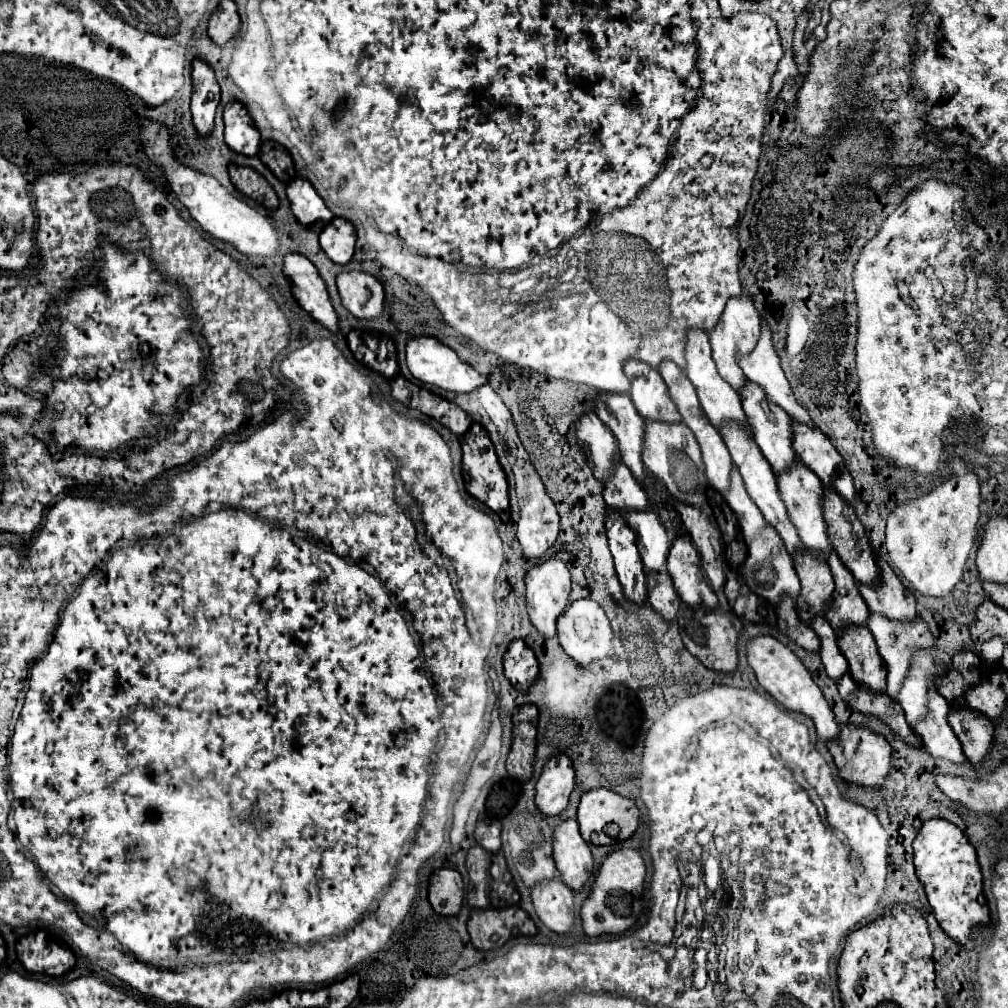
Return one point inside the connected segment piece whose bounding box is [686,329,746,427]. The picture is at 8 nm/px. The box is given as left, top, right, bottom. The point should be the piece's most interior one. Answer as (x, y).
(720, 402)

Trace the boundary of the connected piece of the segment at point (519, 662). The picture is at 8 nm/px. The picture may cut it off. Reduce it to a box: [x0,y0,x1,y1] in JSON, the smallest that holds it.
[504,639,538,691]

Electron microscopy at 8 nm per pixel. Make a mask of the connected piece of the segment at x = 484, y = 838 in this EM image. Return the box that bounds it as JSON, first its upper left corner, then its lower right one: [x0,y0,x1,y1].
[476,821,500,853]

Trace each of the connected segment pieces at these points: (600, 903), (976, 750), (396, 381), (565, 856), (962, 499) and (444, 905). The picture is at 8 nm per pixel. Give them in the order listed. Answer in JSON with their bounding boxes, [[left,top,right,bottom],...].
[[580,849,646,937],[948,707,994,765],[390,375,412,407],[554,819,592,891],[886,457,980,597],[428,869,462,915]]

